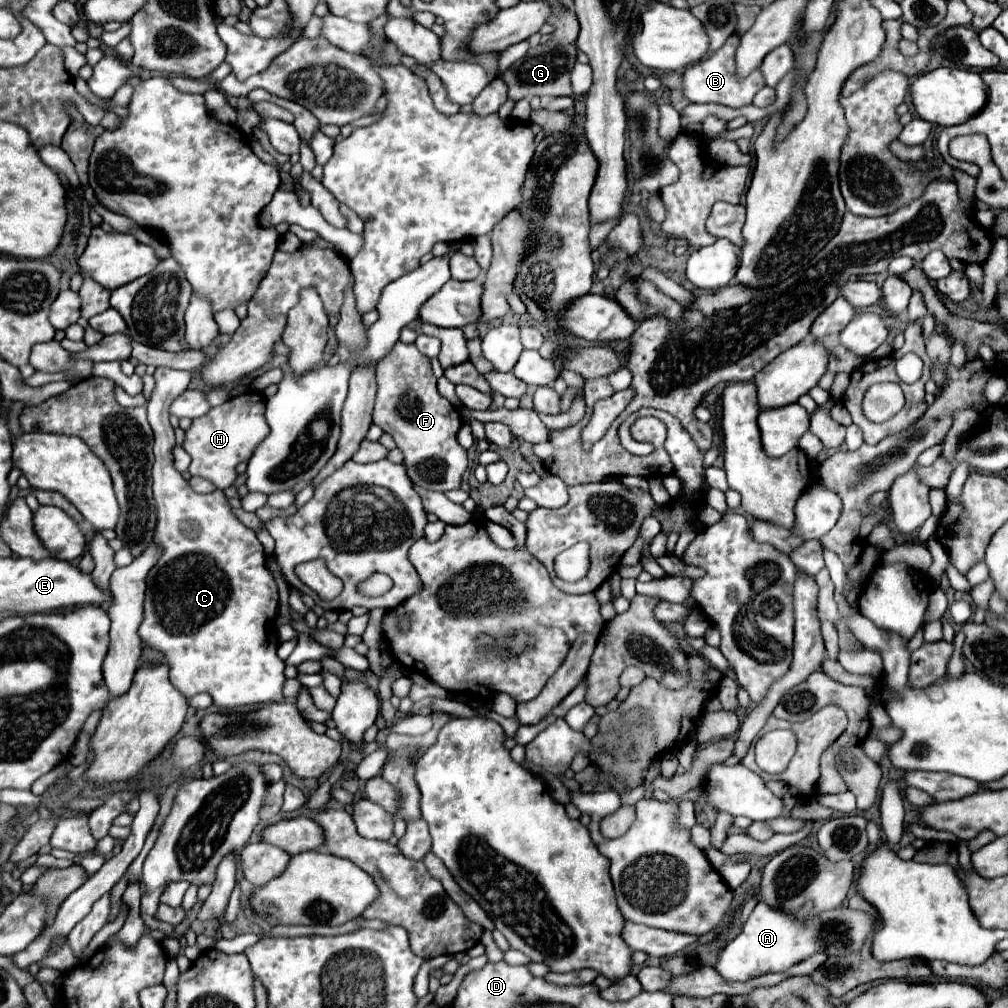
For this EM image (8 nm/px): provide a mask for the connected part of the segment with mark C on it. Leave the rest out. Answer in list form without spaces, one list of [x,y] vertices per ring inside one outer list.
[[[158,367],[154,371],[154,393],[148,407],[148,423],[154,431],[154,467],[152,467],[152,491],[156,501],[156,545],[162,547],[162,555],[148,573],[148,591],[144,601],[144,621],[138,635],[146,647],[164,653],[170,665],[170,681],[188,699],[198,693],[208,693],[218,709],[236,709],[246,705],[270,705],[284,699],[284,661],[276,655],[280,645],[276,631],[278,617],[278,587],[264,565],[264,547],[256,539],[256,533],[238,521],[226,495],[216,489],[208,495],[194,493],[188,481],[172,465],[172,447],[176,445],[174,429],[168,421],[172,401],[188,387],[192,373]]]

